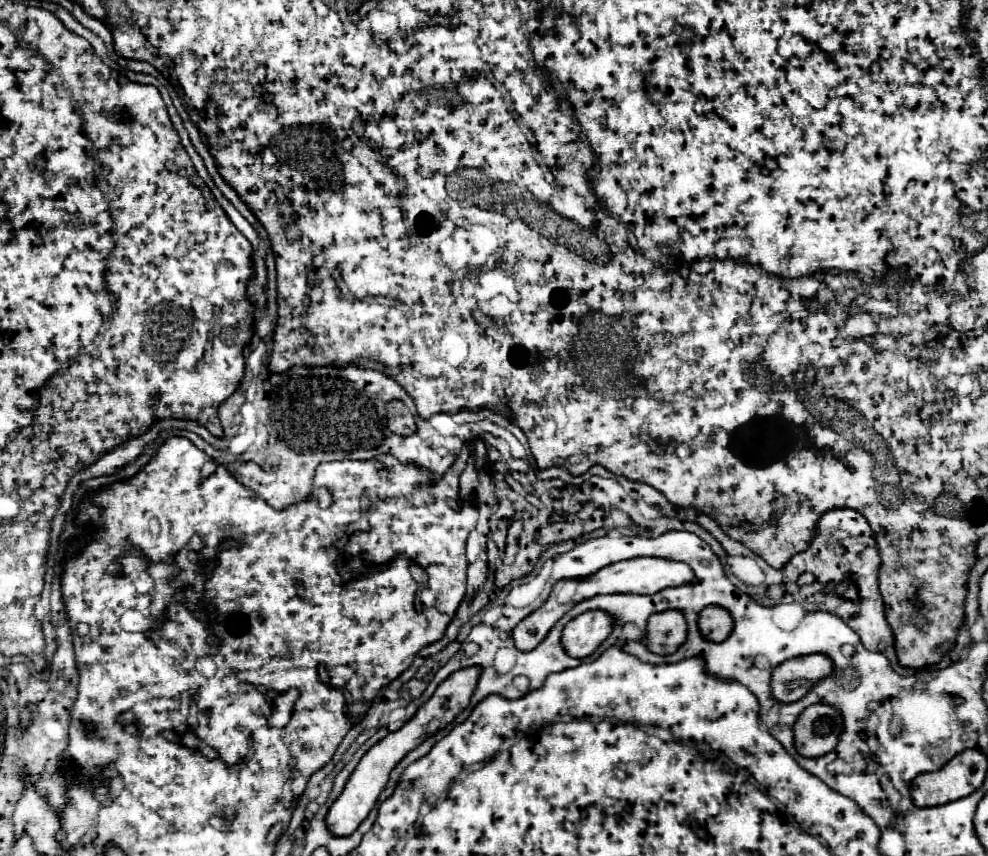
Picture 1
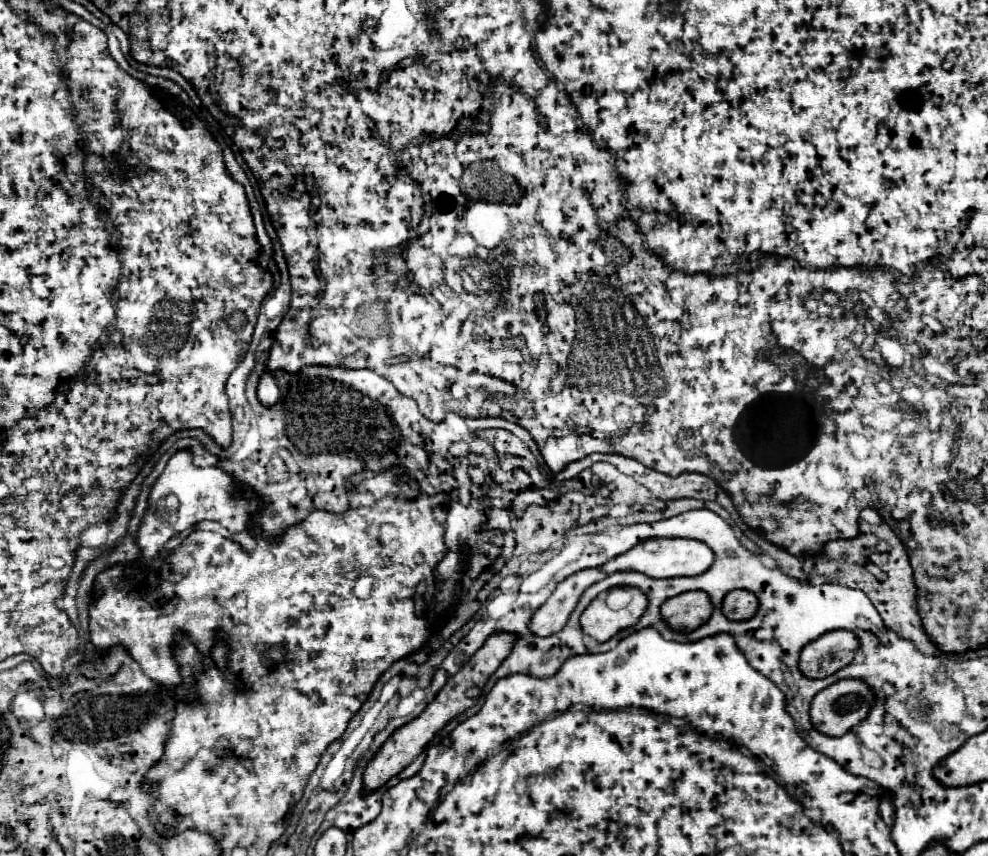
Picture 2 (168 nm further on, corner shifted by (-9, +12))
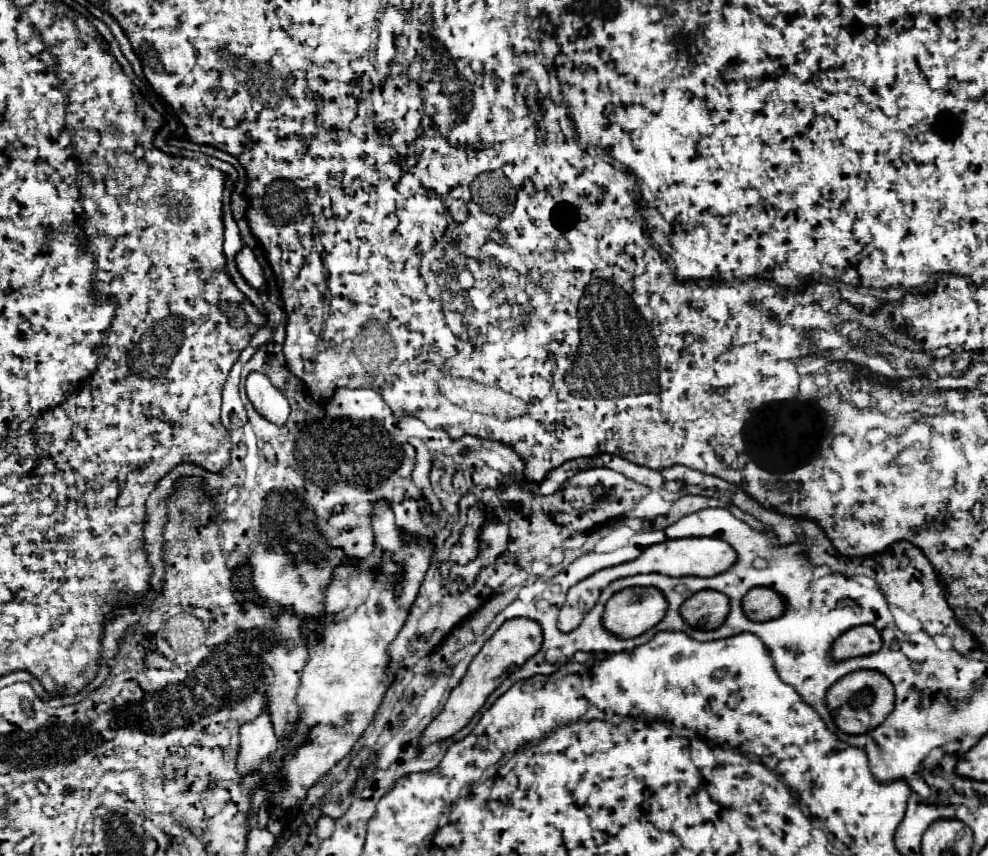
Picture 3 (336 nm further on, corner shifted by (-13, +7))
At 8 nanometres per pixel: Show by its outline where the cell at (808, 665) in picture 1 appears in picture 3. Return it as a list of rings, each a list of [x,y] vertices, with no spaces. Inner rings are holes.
[[[859,625],[845,631],[833,645],[831,645],[831,659],[833,661],[845,661],[853,657],[871,655],[881,649],[881,637],[879,631],[871,625]]]

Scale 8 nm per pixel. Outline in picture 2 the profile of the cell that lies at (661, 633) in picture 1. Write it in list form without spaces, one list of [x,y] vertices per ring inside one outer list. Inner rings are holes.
[[[703,590],[683,592],[665,600],[661,606],[661,616],[677,632],[693,632],[695,628],[703,626],[711,614],[713,604],[709,600],[709,594],[705,594]]]

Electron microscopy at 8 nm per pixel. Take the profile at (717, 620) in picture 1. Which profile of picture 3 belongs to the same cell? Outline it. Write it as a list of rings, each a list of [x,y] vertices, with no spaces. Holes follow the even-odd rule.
[[[755,587],[743,597],[743,613],[751,621],[769,621],[783,613],[783,599],[767,587]]]

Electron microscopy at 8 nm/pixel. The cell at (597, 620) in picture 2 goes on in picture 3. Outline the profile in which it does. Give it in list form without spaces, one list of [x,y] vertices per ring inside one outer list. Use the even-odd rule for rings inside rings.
[[[653,587],[623,589],[607,601],[603,611],[603,627],[619,639],[631,639],[655,627],[665,617],[665,611],[667,601],[661,591]],[[635,591],[645,591],[647,597],[631,603],[631,595]]]

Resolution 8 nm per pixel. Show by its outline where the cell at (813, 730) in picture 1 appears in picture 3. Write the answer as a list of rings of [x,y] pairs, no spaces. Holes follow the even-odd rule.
[[[855,671],[845,675],[843,679],[839,679],[825,697],[827,709],[831,711],[831,717],[835,721],[835,725],[849,735],[859,735],[859,733],[869,733],[873,731],[877,725],[881,725],[887,715],[893,711],[893,703],[895,703],[895,691],[893,685],[889,683],[889,679],[885,679],[881,673],[877,671]]]

